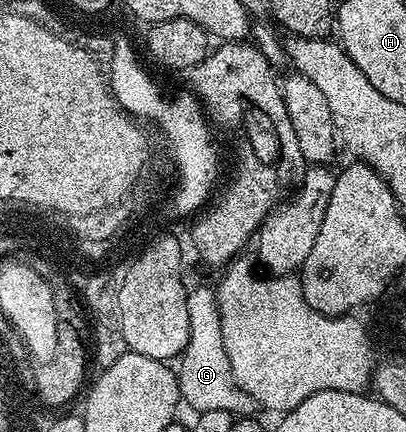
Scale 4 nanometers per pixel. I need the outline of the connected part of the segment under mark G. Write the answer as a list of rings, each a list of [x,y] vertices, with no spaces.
[[[210,284],[187,290],[186,315],[190,315],[190,339],[178,358],[178,380],[183,404],[196,409],[197,414],[221,409],[233,415],[244,415],[253,408],[250,394],[234,379],[230,359],[220,332],[220,304],[215,288]]]

